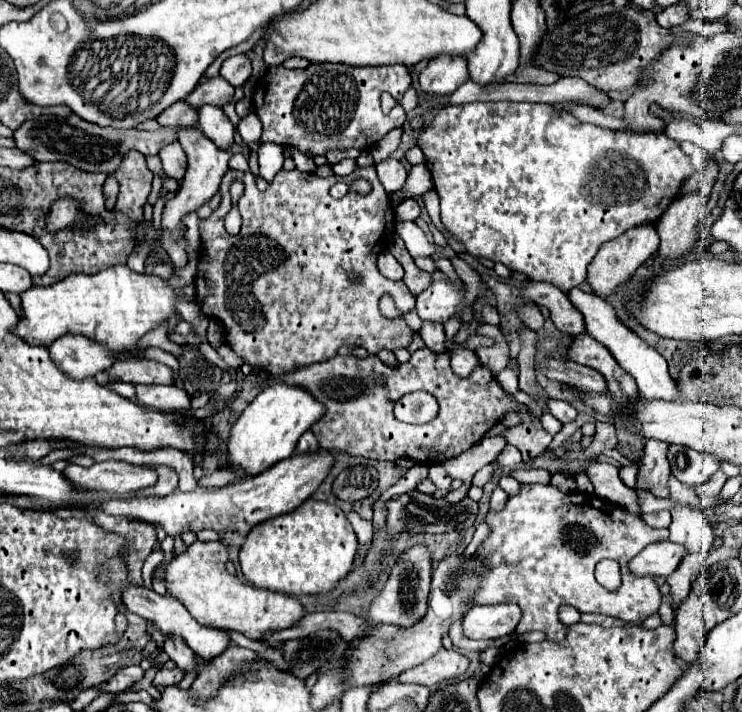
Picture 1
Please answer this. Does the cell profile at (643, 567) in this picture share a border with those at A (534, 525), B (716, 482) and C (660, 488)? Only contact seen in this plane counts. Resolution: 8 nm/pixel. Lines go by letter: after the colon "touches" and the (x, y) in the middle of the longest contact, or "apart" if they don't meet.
A: touches (637, 554)
B: apart
C: apart

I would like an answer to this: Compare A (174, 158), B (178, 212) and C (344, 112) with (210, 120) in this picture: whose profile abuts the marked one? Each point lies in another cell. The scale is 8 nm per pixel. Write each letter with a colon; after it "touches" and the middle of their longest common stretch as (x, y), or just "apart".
A: apart
B: touches (214, 142)
C: apart

